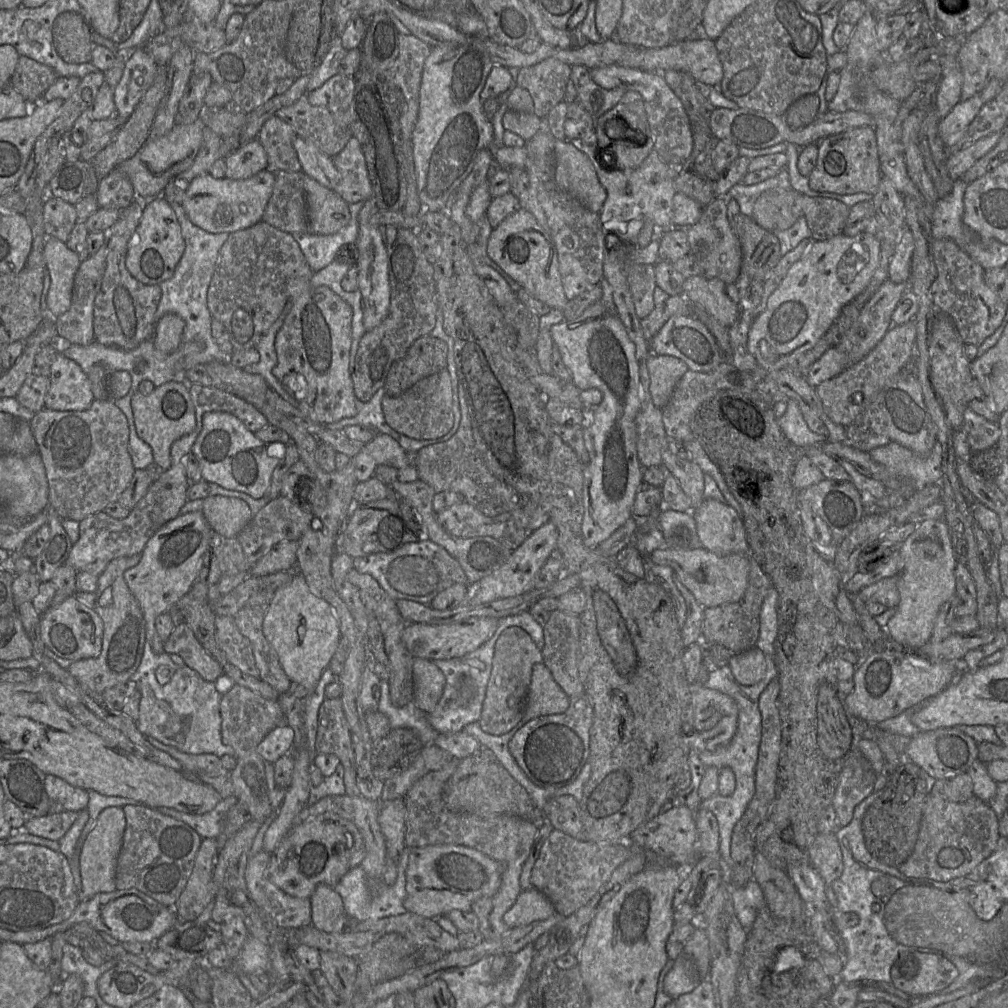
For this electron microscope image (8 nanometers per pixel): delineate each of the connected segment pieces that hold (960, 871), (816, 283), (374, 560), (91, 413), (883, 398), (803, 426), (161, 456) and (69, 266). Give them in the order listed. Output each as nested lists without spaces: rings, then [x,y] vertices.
[[[928,793],[914,849],[897,869],[908,877],[928,878],[938,882],[963,877],[993,853],[999,837],[999,819],[990,803],[986,803],[974,795],[964,802],[955,803],[933,797]]]
[[[864,231],[851,237],[841,233],[826,240],[813,240],[801,258],[790,267],[781,284],[769,297],[765,310],[755,317],[750,327],[748,333],[748,350],[755,356],[758,366],[767,372],[777,371],[779,369],[785,368],[787,364],[793,361],[798,355],[812,349],[839,316],[842,308],[846,304],[852,302],[860,293],[865,290],[872,279],[876,268],[878,267],[879,261],[880,242],[874,235]]]
[[[428,539],[404,544],[394,552],[354,558],[353,567],[360,574],[373,577],[393,600],[410,600],[423,605],[429,605],[438,593],[454,584],[469,583],[459,562],[443,547]]]
[[[94,399],[90,407],[83,411],[56,411],[44,407],[35,413],[29,423],[46,471],[49,505],[61,519],[80,522],[118,501],[130,483],[135,468],[128,450],[127,419],[112,399]]]
[[[898,373],[881,388],[869,406],[846,427],[844,443],[867,453],[889,443],[897,443],[911,450],[917,456],[926,458],[931,453],[936,441],[936,428],[925,406],[922,388],[916,375]]]
[[[787,400],[785,413],[778,419],[784,435],[797,447],[805,449],[826,442],[820,434],[811,431],[796,401]]]
[[[167,382],[156,387],[150,394],[135,392],[131,408],[136,433],[152,450],[154,466],[160,471],[171,465],[170,449],[176,440],[191,433],[196,427],[195,408],[186,382]]]
[[[55,237],[46,238],[43,257],[51,279],[46,297],[47,314],[56,318],[68,311],[71,306],[75,275],[81,259],[65,242]]]

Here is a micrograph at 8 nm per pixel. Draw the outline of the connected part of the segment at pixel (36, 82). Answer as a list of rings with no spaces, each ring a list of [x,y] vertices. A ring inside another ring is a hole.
[[[20,56],[9,82],[28,103],[35,104],[42,101],[42,95],[57,78],[58,74],[51,67]]]

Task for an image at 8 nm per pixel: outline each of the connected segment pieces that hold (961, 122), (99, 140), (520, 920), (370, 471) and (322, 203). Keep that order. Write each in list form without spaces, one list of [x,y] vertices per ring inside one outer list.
[[[980,94],[960,100],[947,116],[938,122],[938,134],[947,150],[954,147],[983,105]]]
[[[113,115],[106,120],[93,121],[81,148],[80,159],[90,162],[112,141],[126,121],[127,119],[122,119],[118,115]]]
[[[532,887],[520,892],[503,920],[509,928],[515,928],[546,920],[554,913],[556,912],[552,902],[542,892]]]
[[[378,433],[352,458],[352,462],[357,481],[364,482],[374,476],[379,465],[389,465],[399,470],[409,465],[409,458],[397,441],[389,435]]]
[[[307,175],[303,179],[303,187],[310,233],[334,234],[350,222],[350,204],[334,190]]]

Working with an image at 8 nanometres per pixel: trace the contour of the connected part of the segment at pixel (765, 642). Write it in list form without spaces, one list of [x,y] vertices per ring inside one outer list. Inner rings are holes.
[[[771,588],[763,600],[759,615],[759,636],[755,647],[764,655],[774,655],[774,643],[777,637],[778,592]]]

